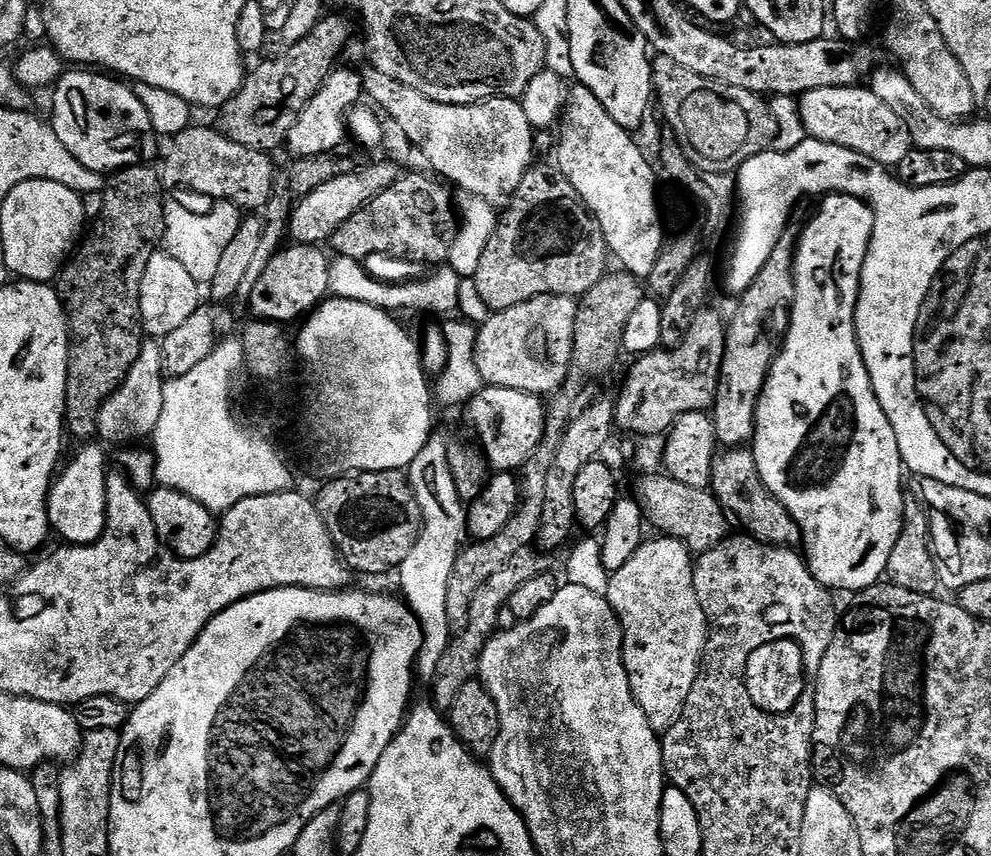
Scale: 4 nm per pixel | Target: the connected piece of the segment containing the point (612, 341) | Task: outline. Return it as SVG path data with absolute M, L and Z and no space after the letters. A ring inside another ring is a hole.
M625 270L605 274L592 289L579 297L574 322L572 372L580 380L588 380L599 372L608 372L622 356L623 331L638 304L646 299L646 288ZM613 275L613 276L612 276Z

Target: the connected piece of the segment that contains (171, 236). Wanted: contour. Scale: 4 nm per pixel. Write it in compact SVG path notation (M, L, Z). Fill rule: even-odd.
M172 198L164 201L163 251L178 258L178 262L182 262L182 266L186 266L186 271L198 282L203 281L206 274L218 270L218 261L226 251L226 246L230 246L230 238L234 238L238 232L242 219L241 209L233 204L216 202L211 207L209 212L191 212L186 205Z

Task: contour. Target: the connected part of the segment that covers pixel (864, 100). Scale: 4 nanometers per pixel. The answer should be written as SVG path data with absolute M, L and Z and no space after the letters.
M857 86L855 88L823 88L822 90L810 90L799 97L798 103L801 120L805 124L805 130L811 139L830 142L831 144L837 144L838 146L846 146L850 150L858 150L858 154L866 154L866 158L874 158L874 162L878 162L885 166L894 166L898 162L902 162L902 158L906 158L906 154L913 147L911 134L909 134L907 126L904 124L902 118L900 118L898 114L894 114L893 110L890 110L889 106L886 106L886 104L878 98L878 95L872 92L871 87Z

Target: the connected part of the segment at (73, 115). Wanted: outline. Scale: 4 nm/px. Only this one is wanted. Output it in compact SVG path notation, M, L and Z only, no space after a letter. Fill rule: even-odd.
M68 70L56 81L54 91L50 115L52 129L58 134L58 142L62 142L82 166L111 174L122 168L137 167L141 161L152 162L155 158L158 137L152 131L146 108L138 102L135 91L127 83L96 70Z

